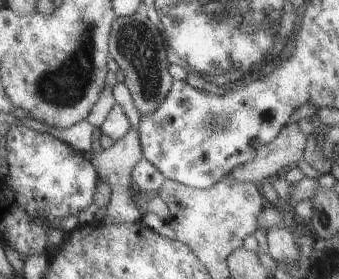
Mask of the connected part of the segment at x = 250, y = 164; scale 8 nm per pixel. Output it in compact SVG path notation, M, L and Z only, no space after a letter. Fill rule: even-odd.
M298 122L286 123L272 142L260 145L250 160L235 166L226 176L259 185L265 179L272 180L282 168L301 160L306 141Z

